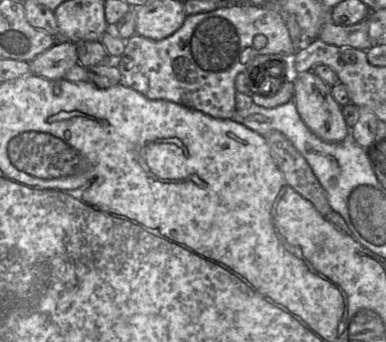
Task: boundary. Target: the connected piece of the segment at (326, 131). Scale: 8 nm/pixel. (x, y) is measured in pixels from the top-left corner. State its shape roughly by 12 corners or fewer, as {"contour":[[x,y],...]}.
{"contour":[[294,75],[297,111],[320,139],[350,137],[331,86]]}

